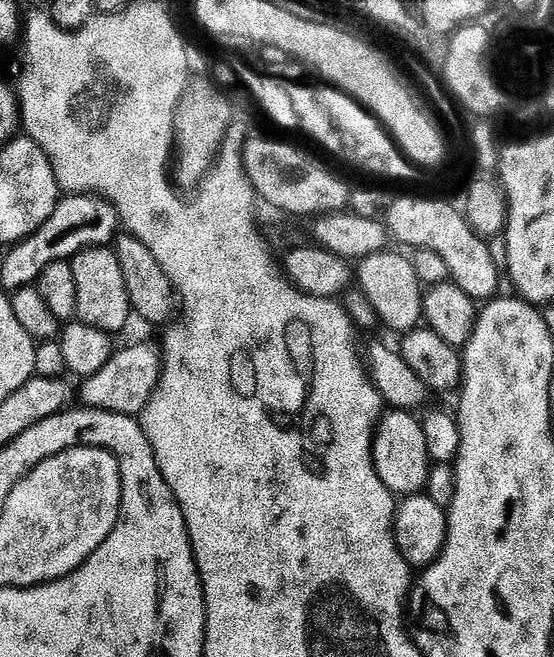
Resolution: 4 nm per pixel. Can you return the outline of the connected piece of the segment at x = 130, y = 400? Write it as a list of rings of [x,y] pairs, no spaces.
[[[128,344],[125,348],[117,347],[112,357],[98,374],[87,377],[84,384],[78,388],[78,396],[81,396],[83,407],[106,410],[123,416],[139,417],[144,411],[146,402],[154,394],[154,390],[160,381],[162,371],[162,352],[159,347],[152,344]]]

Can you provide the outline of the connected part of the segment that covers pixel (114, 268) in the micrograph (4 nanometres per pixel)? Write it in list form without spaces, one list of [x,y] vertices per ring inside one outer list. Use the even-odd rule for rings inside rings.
[[[100,245],[76,252],[69,261],[77,286],[75,317],[83,324],[94,324],[109,334],[122,331],[132,318],[126,284],[115,249]]]

